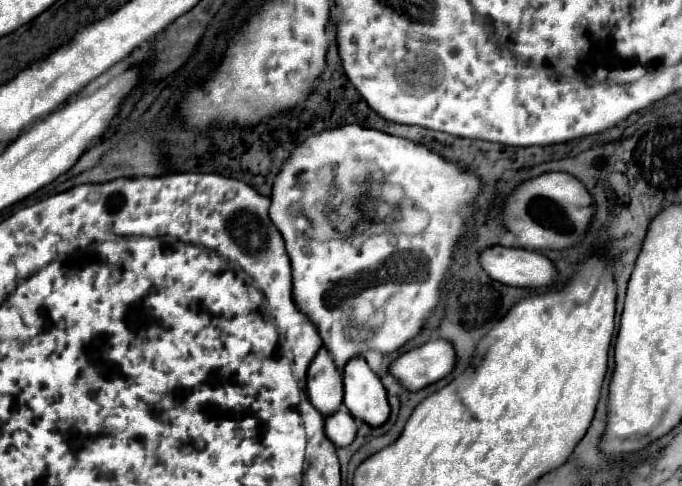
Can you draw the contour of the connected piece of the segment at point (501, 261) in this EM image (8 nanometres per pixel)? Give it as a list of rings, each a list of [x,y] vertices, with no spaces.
[[[524,247],[482,249],[478,263],[492,279],[514,287],[548,287],[556,279],[556,267],[550,259]]]

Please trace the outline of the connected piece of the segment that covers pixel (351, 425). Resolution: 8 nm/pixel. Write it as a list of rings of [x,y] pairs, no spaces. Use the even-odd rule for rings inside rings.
[[[344,405],[336,413],[326,417],[326,437],[338,447],[350,445],[356,437],[356,431],[358,431],[358,423]]]

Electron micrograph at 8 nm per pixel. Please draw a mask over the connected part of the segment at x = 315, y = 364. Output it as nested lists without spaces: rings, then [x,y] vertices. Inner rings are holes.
[[[322,347],[308,367],[308,397],[312,405],[326,417],[332,409],[338,409],[344,399],[342,375],[334,365],[332,355]]]

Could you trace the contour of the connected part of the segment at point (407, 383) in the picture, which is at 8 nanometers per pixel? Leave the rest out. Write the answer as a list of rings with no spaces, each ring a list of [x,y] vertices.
[[[428,341],[412,351],[402,353],[388,367],[388,373],[408,391],[424,389],[446,377],[456,363],[456,353],[448,341]]]

